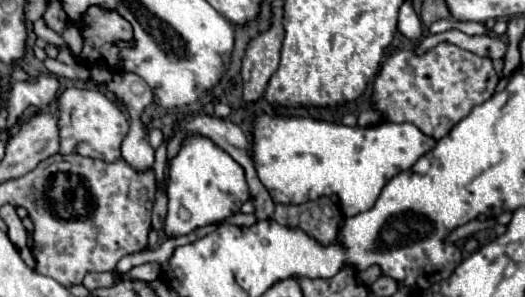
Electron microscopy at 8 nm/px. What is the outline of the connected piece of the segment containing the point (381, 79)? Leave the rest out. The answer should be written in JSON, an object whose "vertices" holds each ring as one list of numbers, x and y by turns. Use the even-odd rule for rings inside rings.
{"vertices":[[443,42,425,54,417,54,415,50,391,54,373,82,367,106,377,110,387,122,411,122,423,134,441,140,475,106,495,94,497,82,499,76,489,58,481,58,455,44]]}

